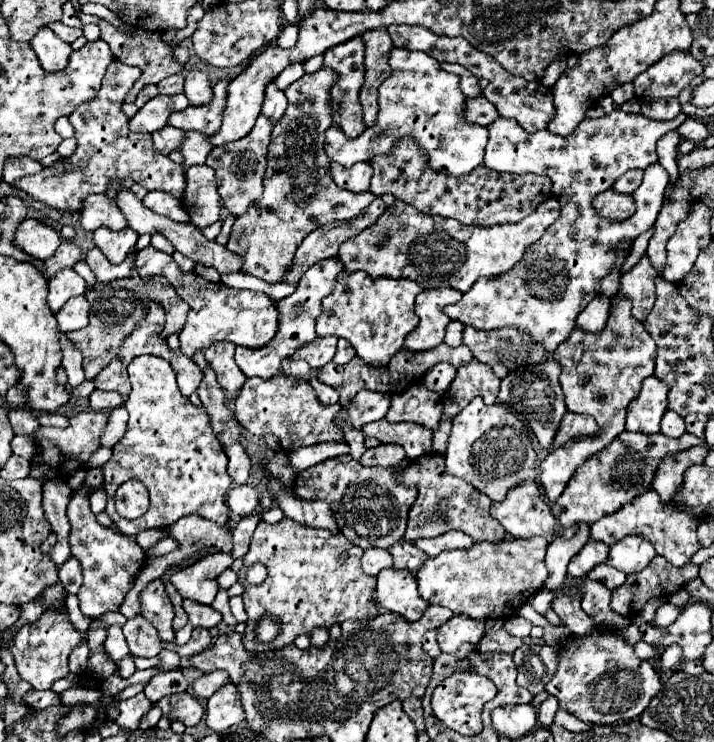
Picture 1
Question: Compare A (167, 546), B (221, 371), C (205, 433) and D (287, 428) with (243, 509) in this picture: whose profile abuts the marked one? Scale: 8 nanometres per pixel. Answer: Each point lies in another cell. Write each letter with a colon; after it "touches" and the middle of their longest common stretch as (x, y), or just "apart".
A: apart
B: apart
C: touches (226, 502)
D: apart

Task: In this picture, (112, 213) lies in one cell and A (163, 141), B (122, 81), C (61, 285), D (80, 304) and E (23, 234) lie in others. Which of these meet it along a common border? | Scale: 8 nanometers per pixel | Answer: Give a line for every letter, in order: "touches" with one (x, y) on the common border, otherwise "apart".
A: apart
B: touches (86, 198)
C: apart
D: apart
E: apart

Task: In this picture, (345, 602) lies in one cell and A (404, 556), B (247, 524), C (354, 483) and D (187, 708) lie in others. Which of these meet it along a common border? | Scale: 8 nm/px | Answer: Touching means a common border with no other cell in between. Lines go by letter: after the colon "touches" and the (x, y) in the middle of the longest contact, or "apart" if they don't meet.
A: apart
B: touches (250, 538)
C: touches (350, 542)
D: apart

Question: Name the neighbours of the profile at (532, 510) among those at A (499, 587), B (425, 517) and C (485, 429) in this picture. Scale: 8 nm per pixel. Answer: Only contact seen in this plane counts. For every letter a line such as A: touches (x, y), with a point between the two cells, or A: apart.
A: touches (529, 538)
B: touches (497, 519)
C: touches (512, 487)

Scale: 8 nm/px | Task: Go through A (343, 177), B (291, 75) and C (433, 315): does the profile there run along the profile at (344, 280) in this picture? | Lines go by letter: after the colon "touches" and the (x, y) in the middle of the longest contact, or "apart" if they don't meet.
A: apart
B: apart
C: touches (416, 315)

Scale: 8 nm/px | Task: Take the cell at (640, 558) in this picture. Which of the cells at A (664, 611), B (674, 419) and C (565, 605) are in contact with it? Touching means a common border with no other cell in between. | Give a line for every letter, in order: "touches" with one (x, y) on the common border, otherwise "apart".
A: apart
B: apart
C: apart

